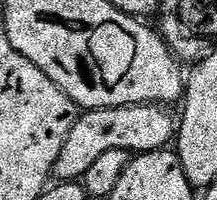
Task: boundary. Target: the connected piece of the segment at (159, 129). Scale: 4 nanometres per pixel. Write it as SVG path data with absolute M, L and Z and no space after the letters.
M130 105L129 107L113 107L112 109L88 109L76 120L74 127L69 131L69 135L65 139L65 147L61 151L61 155L57 159L55 164L54 176L59 181L79 181L85 175L85 171L89 171L90 165L99 158L104 151L125 151L128 149L132 155L138 155L141 153L151 153L154 149L166 149L172 144L173 138L177 133L177 121L173 116L171 118L172 110L170 108L161 105Z

